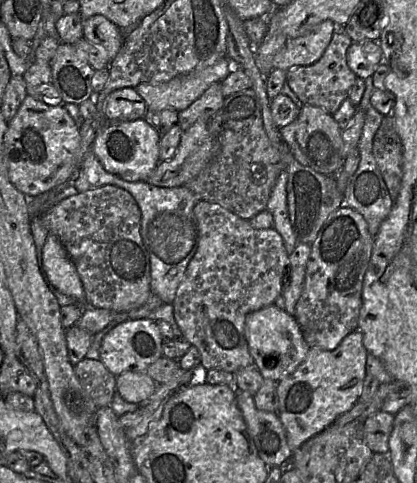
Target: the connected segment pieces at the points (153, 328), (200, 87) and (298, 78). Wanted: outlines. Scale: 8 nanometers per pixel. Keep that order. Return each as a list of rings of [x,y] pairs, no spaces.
[[[132,319],[118,323],[103,337],[100,361],[117,376],[125,371],[145,372],[147,367],[162,355],[162,339],[157,322],[152,319]]]
[[[227,56],[198,72],[174,77],[165,83],[141,83],[135,87],[144,99],[148,110],[174,109],[178,112],[188,108],[215,82],[222,82],[233,70]]]
[[[334,25],[335,32],[322,57],[311,65],[294,67],[288,70],[286,75],[289,87],[303,104],[320,107],[331,115],[348,98],[349,90],[357,78],[347,62],[347,50],[353,41],[344,32],[342,25]]]

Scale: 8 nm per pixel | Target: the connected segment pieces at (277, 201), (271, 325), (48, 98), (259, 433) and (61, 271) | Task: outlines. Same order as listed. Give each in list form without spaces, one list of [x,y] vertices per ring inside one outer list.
[[[281,171],[271,191],[267,203],[267,210],[273,217],[274,229],[283,239],[286,253],[290,255],[296,248],[298,242],[289,220],[286,182],[287,174]]]
[[[274,303],[246,315],[245,338],[253,363],[261,375],[276,382],[292,374],[304,362],[310,349],[295,317]]]
[[[33,61],[22,76],[28,95],[47,105],[63,106],[62,96],[53,84],[50,62]]]
[[[236,390],[236,402],[248,434],[265,464],[269,467],[283,466],[291,460],[294,451],[288,445],[278,413],[257,409],[254,396],[247,391]]]
[[[49,234],[42,250],[42,263],[49,283],[58,291],[77,300],[84,300],[85,292],[76,267],[60,240]]]

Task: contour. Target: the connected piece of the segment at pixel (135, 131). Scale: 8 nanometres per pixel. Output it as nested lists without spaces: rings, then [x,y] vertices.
[[[142,118],[124,122],[106,121],[95,137],[92,151],[108,173],[129,182],[145,181],[160,162],[160,138],[159,133]]]

